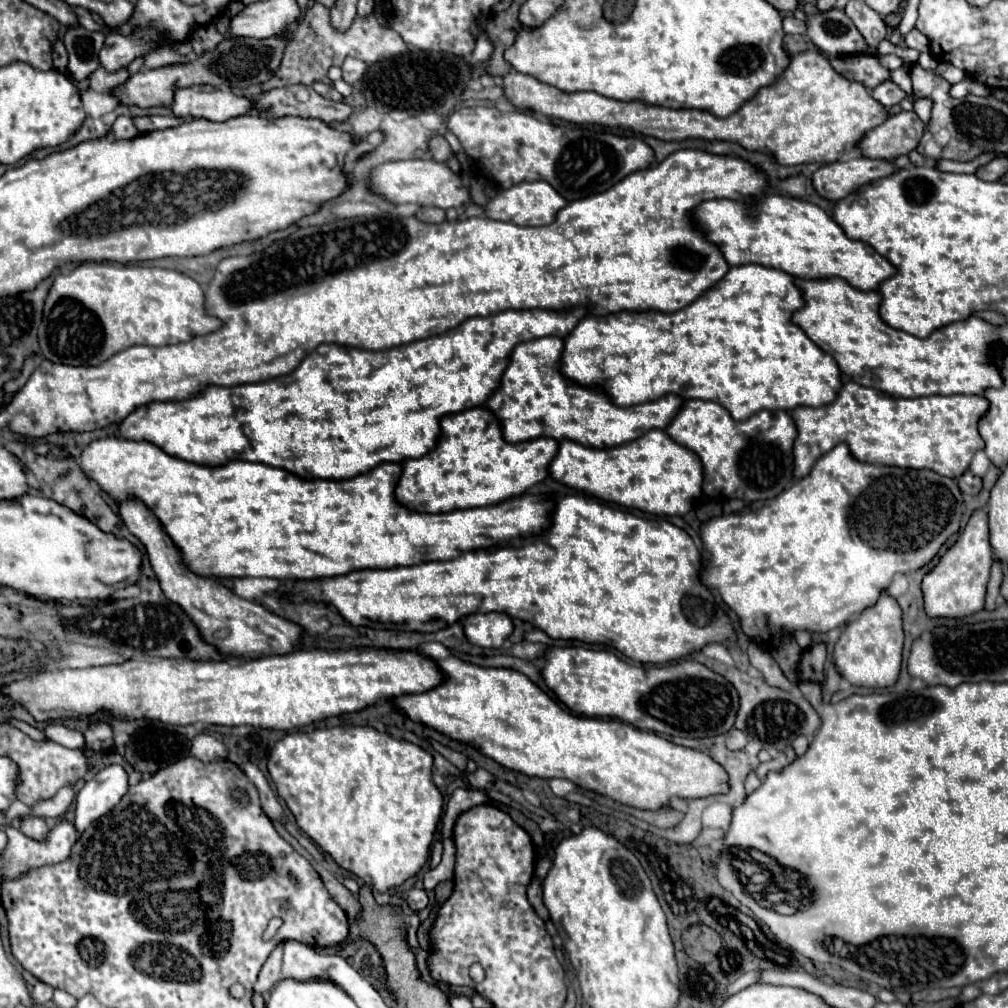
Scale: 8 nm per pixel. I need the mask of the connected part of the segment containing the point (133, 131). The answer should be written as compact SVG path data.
M119 116L119 118L115 120L113 128L111 128L111 134L113 134L115 138L123 138L123 140L127 140L127 138L135 138L135 136L139 134L139 130L137 130L137 126L133 124L131 118L127 118L127 116Z

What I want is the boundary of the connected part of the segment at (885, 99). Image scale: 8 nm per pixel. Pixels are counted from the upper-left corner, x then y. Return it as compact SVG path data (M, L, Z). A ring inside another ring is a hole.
M885 80L883 84L879 84L879 88L871 90L871 96L873 96L881 106L891 108L891 106L899 104L899 102L905 98L905 92L903 92L897 84L893 84L891 80Z

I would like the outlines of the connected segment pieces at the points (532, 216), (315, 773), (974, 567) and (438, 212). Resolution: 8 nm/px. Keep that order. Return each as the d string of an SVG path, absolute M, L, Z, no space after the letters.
M543 180L519 182L497 194L485 206L485 214L493 220L517 226L543 226L551 224L551 220L555 220L555 212L565 204L563 196Z
M331 726L331 728L315 728L311 732L295 732L295 734L287 734L285 738L281 738L275 744L275 748L273 748L271 756L269 756L267 770L269 770L271 782L276 782L278 797L284 800L287 808L297 820L299 828L315 844L319 844L325 852L329 852L333 856L333 860L341 868L353 872L365 884L369 884L369 886L373 884L371 888L375 888L377 892L387 892L389 888L397 888L407 878L415 876L421 870L421 866L427 862L427 858L429 858L429 846L431 846L431 840L434 840L434 834L436 834L438 823L441 820L441 808L443 808L443 796L441 796L437 786L433 784L433 780L431 780L431 764L433 764L433 758L423 748L419 748L419 746L415 746L411 742L405 742L405 740L397 740L397 738L393 738L389 734L377 732L371 726Z
M975 510L965 530L959 532L957 540L939 558L937 566L933 566L923 578L923 598L927 614L945 618L963 618L983 610L991 564L993 564L993 548L989 544L989 520L985 510Z
M419 208L417 214L415 214L419 220L423 222L443 222L445 220L445 210L443 208Z

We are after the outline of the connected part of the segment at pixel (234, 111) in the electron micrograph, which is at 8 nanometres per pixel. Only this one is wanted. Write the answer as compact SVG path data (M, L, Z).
M181 88L175 90L171 112L175 116L205 118L211 122L225 122L229 118L249 114L251 102L245 96L233 94L231 90L217 88Z

